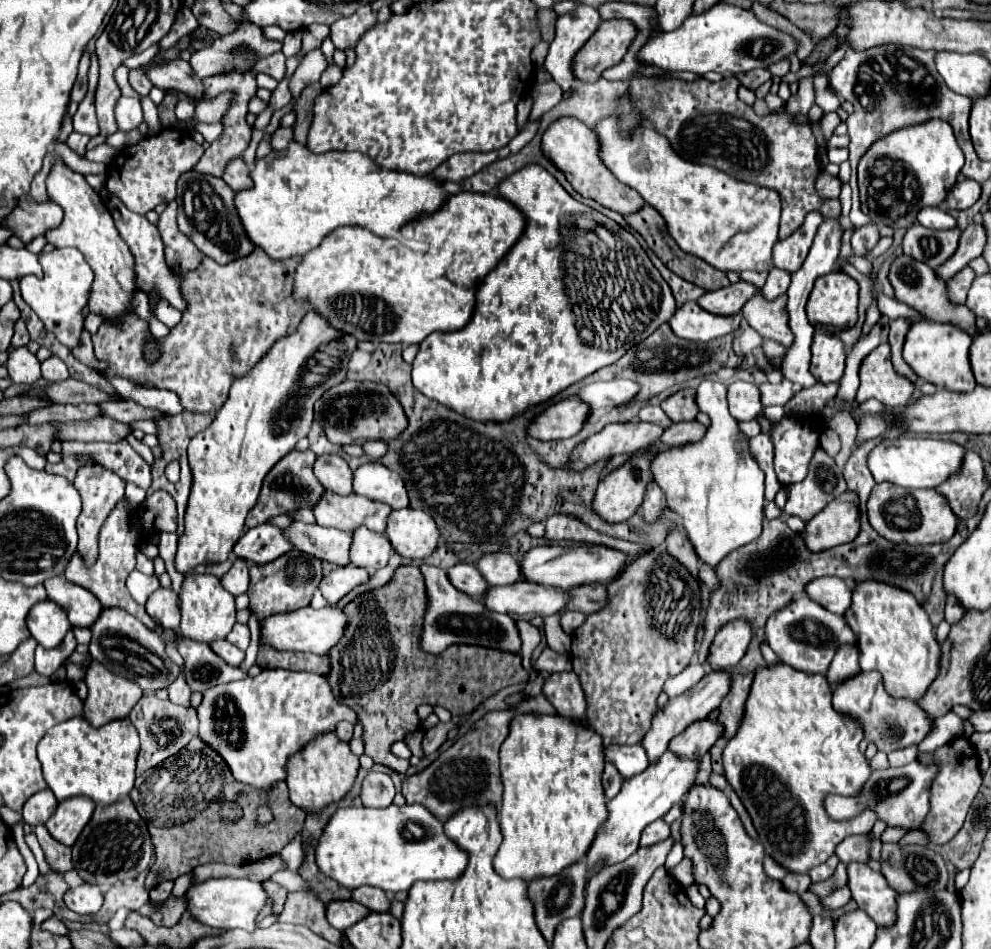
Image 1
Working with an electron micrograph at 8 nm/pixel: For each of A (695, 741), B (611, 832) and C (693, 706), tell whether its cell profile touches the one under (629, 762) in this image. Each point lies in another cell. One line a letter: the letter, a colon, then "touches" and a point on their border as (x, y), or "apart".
A: apart
B: touches (637, 774)
C: touches (645, 751)

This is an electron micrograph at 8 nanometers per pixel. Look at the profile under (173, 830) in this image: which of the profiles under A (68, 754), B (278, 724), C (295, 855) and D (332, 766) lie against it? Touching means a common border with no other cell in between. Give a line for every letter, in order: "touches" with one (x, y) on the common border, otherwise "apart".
A: touches (133, 785)
B: touches (230, 771)
C: touches (289, 842)
D: touches (292, 802)

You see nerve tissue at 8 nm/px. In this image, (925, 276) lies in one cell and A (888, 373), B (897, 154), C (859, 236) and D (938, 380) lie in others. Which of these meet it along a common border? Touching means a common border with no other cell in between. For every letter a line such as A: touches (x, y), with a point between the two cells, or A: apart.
A: apart
B: apart
C: apart
D: touches (952, 324)

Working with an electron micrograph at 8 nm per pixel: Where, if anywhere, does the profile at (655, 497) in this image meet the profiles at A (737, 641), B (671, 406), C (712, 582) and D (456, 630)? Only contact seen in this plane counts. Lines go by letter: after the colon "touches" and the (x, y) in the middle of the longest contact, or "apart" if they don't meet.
A: apart
B: apart
C: apart
D: apart

